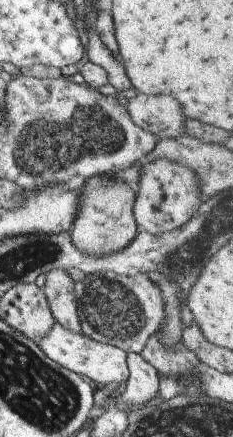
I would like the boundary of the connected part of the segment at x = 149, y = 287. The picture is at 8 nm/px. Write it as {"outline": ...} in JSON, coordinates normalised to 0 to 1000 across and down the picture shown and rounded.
{"outline":[[[421,618],[369,625],[356,641],[313,648],[335,730],[348,744],[348,762],[433,787],[464,787],[528,805],[597,810],[691,737],[704,721],[704,696],[691,661],[657,650],[657,643],[622,622],[579,632],[515,632],[464,618]]]}

